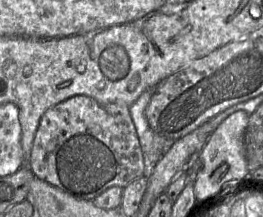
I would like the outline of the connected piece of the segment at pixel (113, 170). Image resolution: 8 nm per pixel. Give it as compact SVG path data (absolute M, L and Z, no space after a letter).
M86 95L73 96L43 114L28 164L37 178L88 201L108 188L124 188L144 175L143 152L129 106L100 104Z

